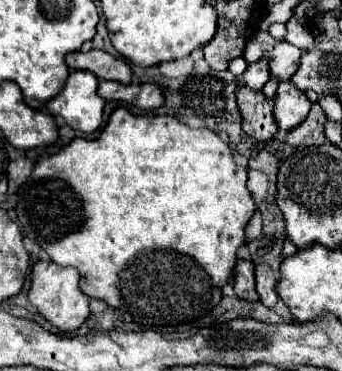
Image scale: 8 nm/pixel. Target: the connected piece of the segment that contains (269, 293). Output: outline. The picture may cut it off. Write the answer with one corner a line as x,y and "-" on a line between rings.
256,264
256,290
260,294
260,302
268,308
272,308
278,302
278,294
276,294
276,284
278,278
274,274
272,268
268,268
268,264

